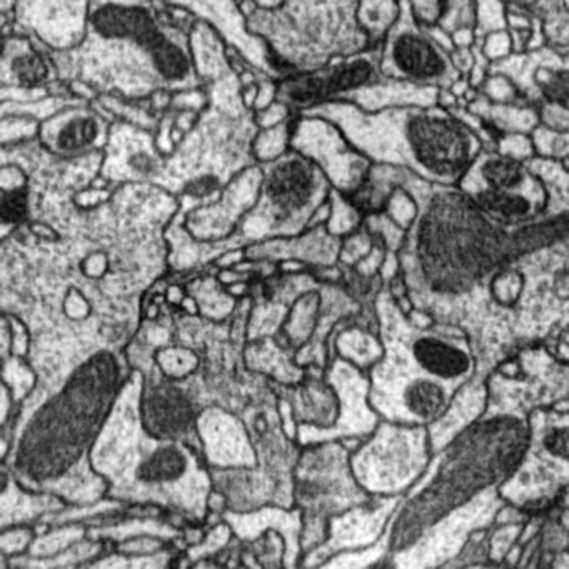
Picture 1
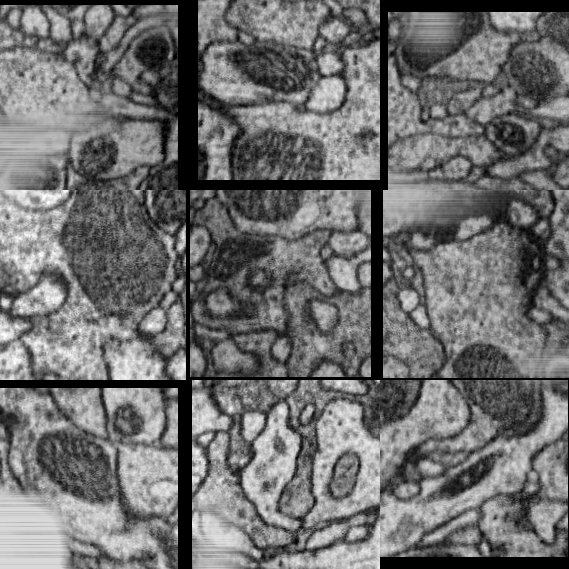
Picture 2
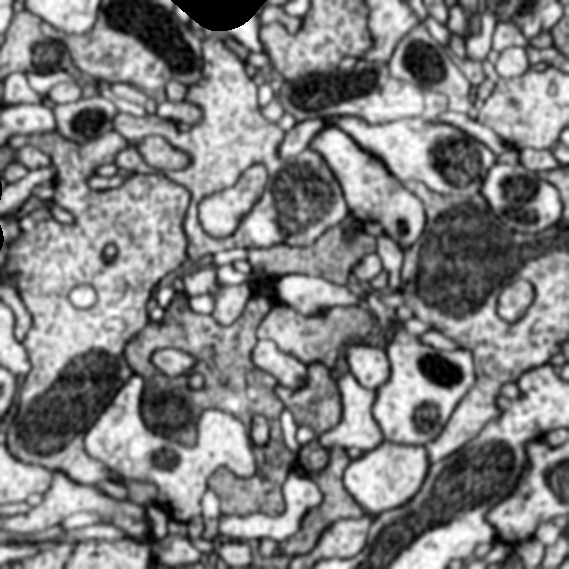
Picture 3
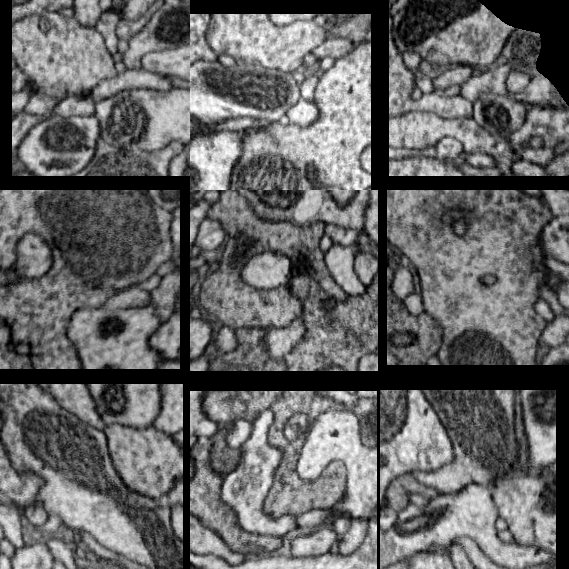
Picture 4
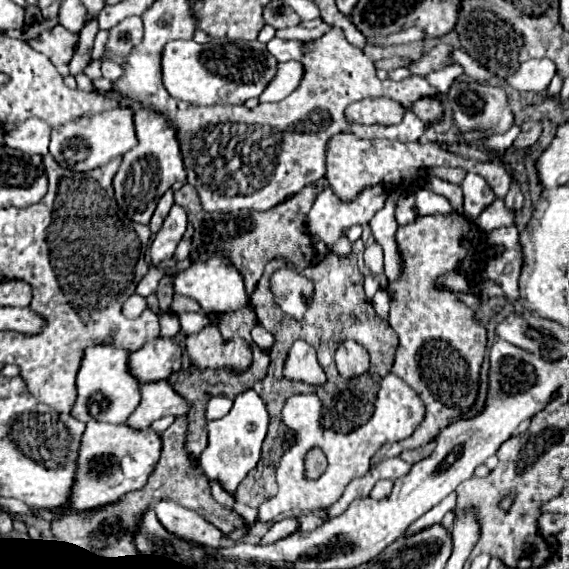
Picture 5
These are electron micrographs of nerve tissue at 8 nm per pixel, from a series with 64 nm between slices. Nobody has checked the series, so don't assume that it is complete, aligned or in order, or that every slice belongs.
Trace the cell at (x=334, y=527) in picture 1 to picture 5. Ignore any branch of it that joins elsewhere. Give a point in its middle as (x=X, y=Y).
(x=191, y=526)

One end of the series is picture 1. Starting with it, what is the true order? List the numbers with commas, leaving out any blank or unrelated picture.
1, 3, 4, 2, 5

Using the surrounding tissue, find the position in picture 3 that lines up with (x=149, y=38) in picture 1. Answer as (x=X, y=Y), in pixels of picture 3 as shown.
(x=165, y=37)

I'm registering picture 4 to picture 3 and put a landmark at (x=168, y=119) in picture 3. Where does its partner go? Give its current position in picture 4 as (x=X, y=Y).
(x=414, y=95)

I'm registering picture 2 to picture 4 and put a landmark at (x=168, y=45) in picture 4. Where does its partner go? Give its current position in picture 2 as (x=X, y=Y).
(x=143, y=68)

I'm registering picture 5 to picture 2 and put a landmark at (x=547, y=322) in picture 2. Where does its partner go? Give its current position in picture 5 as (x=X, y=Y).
(x=497, y=313)

